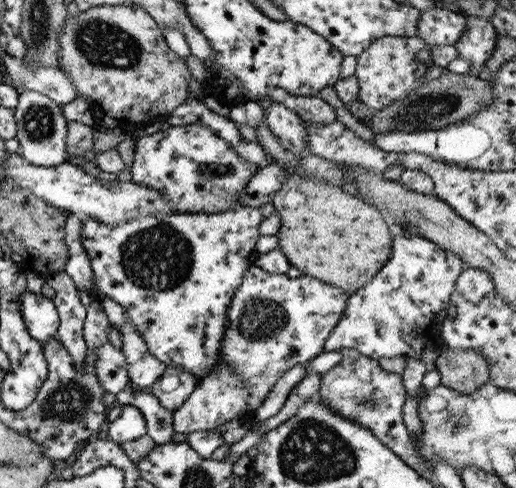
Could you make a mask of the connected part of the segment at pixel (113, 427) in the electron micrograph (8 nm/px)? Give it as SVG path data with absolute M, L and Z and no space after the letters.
M132 405L121 406L118 416L104 428L107 438L118 444L139 439L146 433L144 417Z

